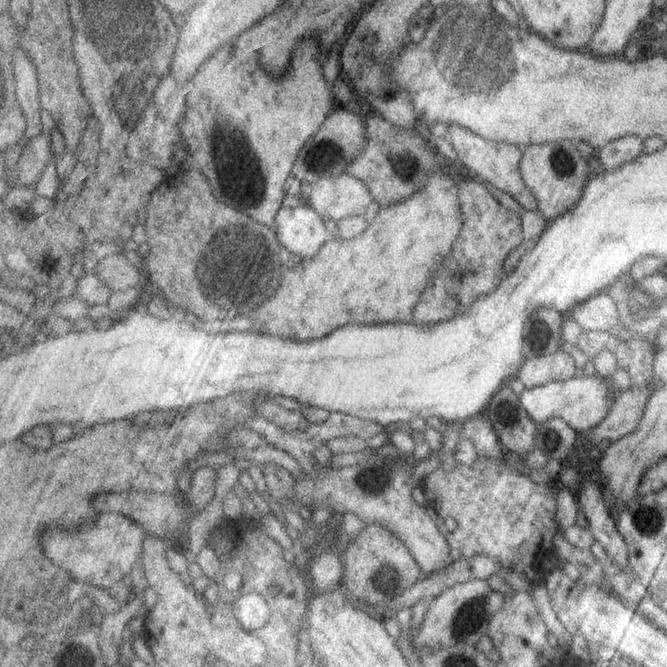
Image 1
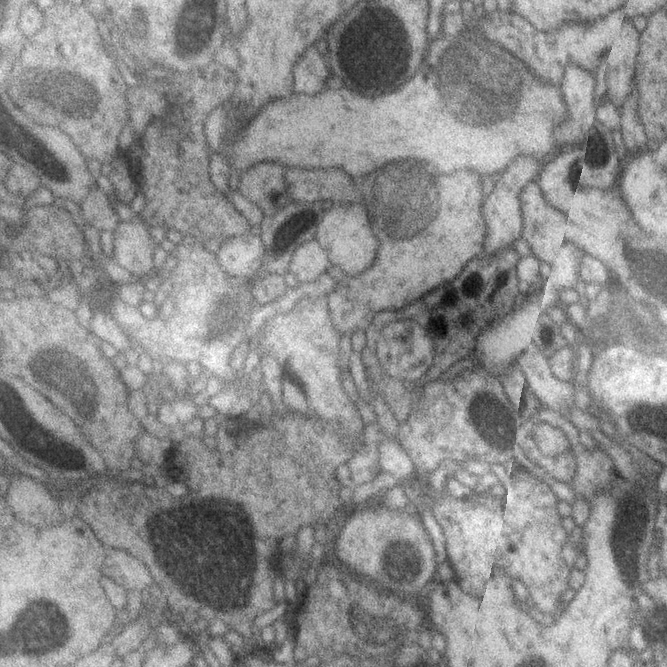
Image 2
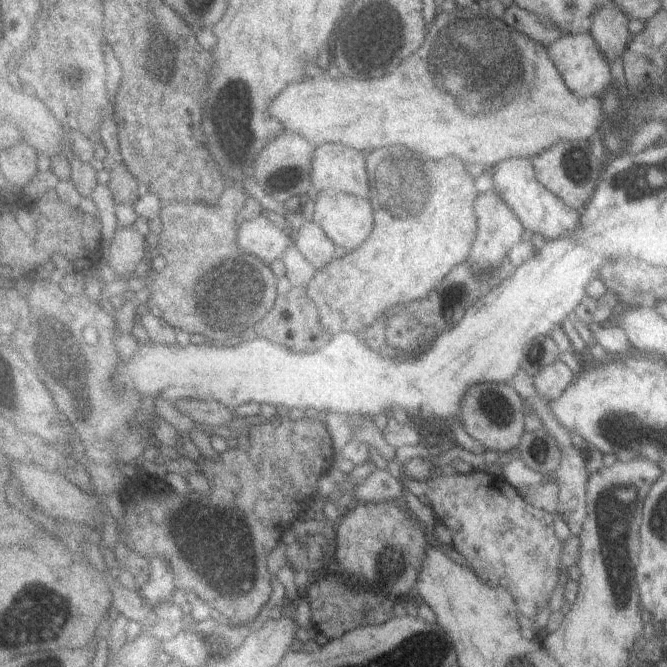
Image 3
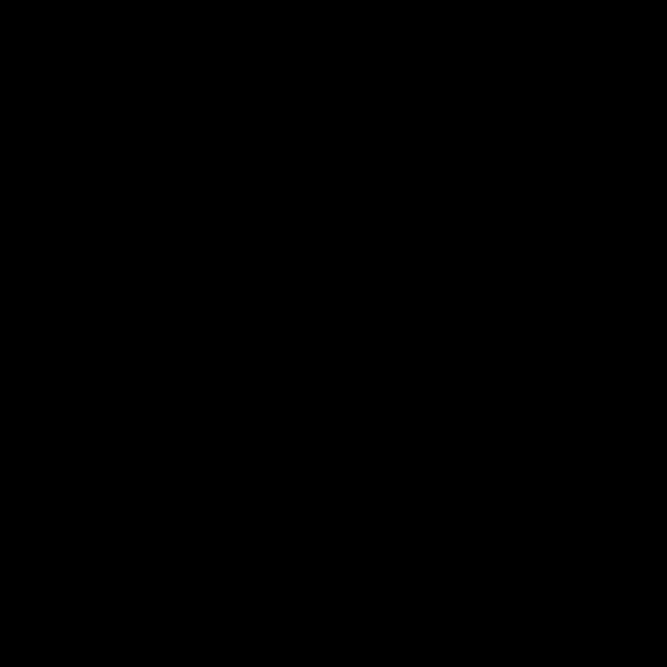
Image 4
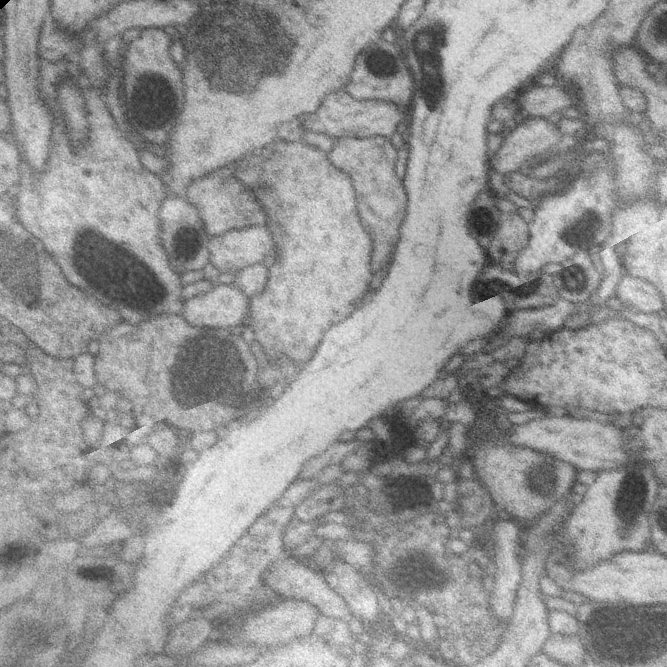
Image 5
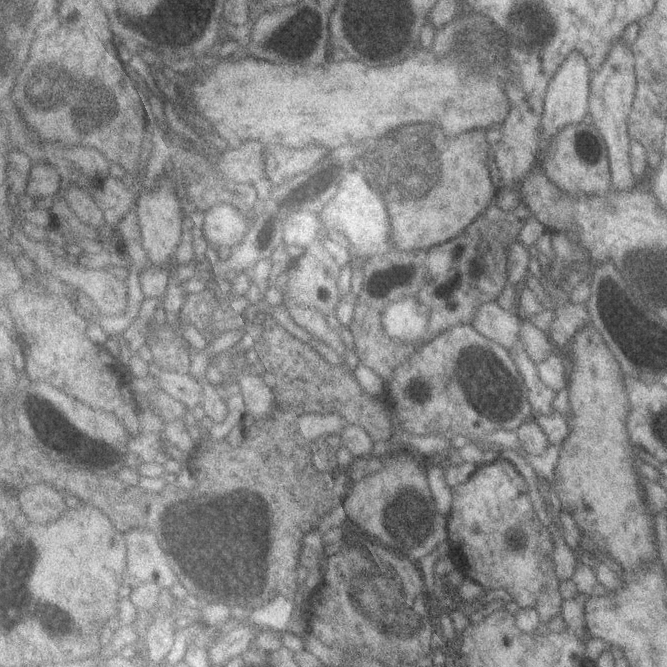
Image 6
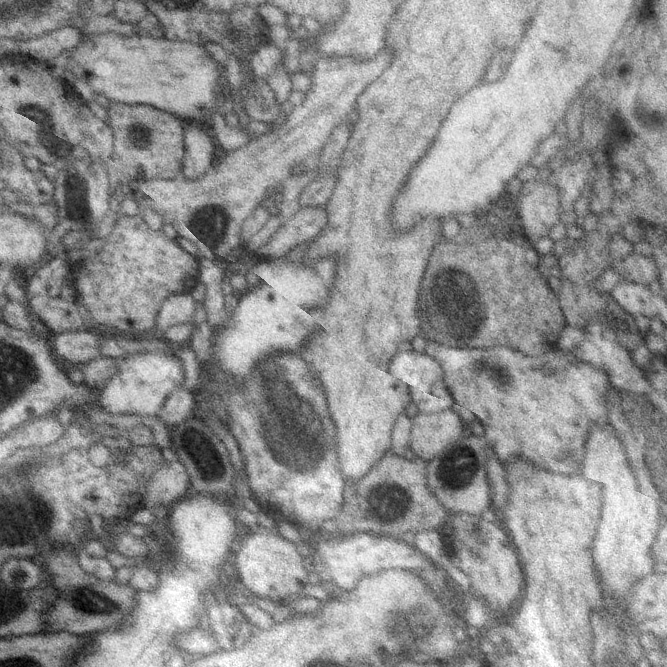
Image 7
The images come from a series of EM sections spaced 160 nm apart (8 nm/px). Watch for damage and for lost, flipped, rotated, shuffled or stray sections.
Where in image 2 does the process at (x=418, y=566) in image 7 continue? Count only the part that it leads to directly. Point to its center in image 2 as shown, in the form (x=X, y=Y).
(x=655, y=271)

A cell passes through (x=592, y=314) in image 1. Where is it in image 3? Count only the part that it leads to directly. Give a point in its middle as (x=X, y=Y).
(x=648, y=329)

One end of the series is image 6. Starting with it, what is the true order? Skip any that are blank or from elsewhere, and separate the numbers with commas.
6, 2, 3, 5, 1, 7

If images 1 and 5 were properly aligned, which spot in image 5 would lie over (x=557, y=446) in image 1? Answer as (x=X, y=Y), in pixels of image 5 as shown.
(x=584, y=280)

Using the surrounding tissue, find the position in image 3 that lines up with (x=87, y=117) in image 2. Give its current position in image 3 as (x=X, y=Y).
(x=91, y=101)

